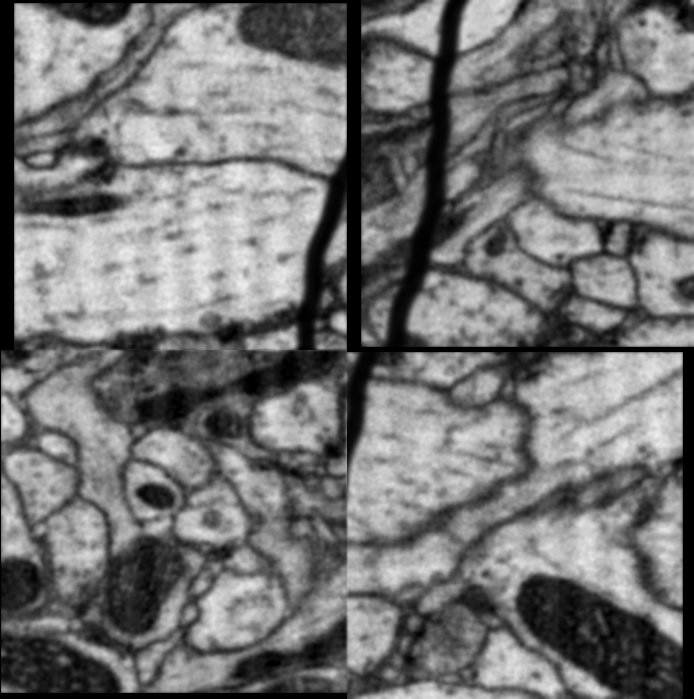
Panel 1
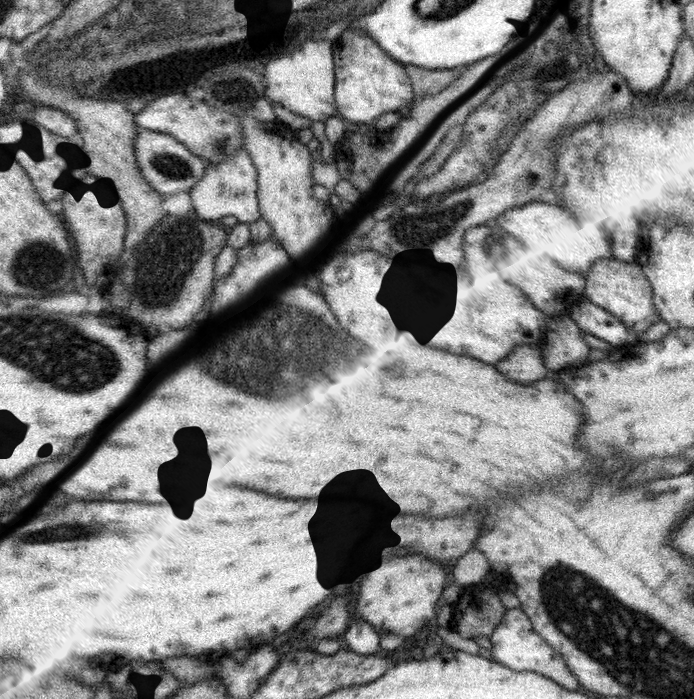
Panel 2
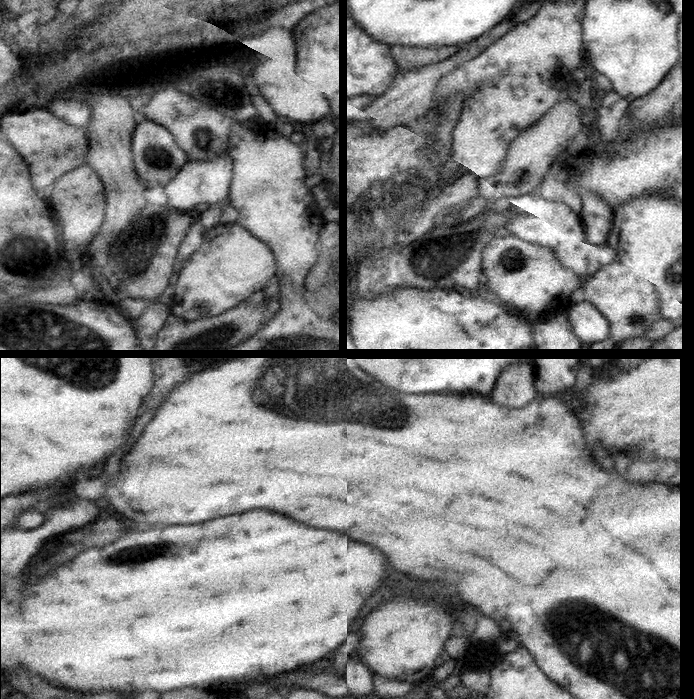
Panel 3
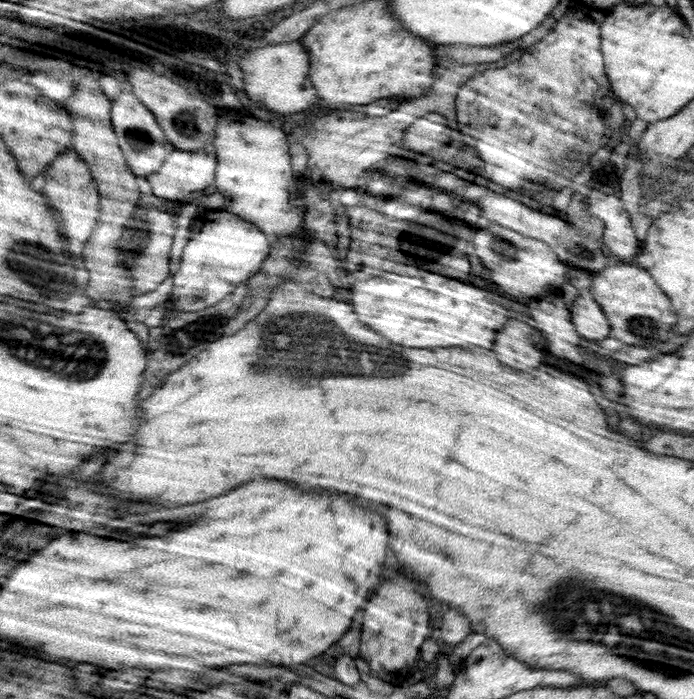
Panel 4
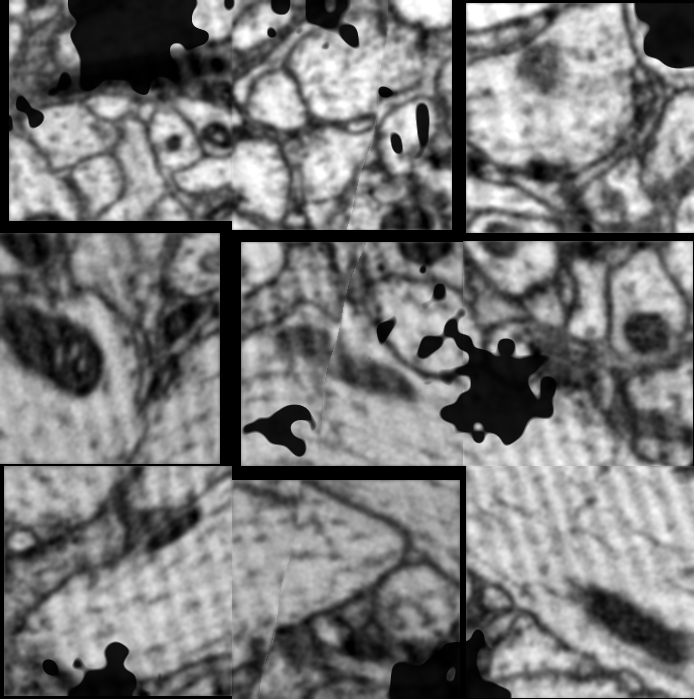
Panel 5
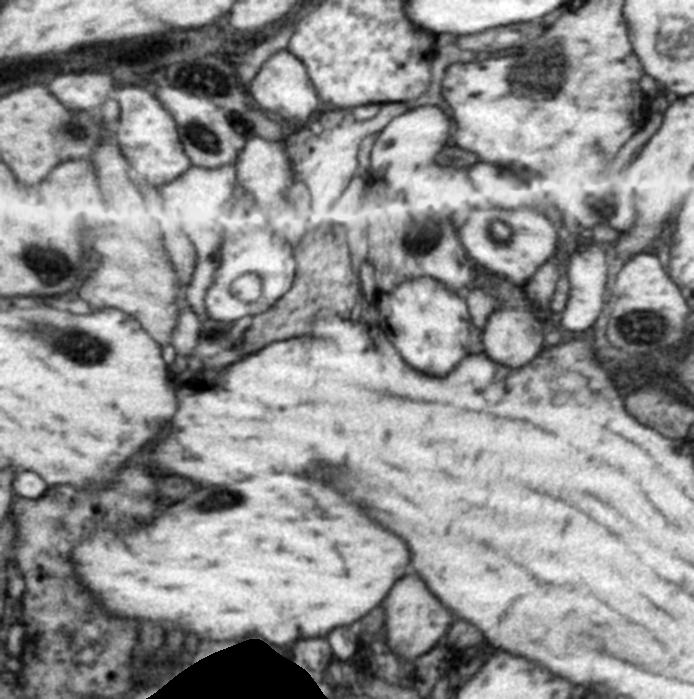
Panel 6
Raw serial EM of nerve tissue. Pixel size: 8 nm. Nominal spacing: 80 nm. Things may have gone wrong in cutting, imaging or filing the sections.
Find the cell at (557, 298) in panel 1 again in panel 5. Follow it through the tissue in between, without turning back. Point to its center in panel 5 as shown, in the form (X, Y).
(515, 255)

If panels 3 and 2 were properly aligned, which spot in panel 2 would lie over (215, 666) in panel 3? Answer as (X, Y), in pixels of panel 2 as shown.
(203, 633)

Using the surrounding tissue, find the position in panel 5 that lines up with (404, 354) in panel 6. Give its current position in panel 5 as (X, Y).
(400, 345)

